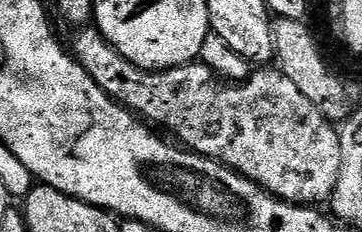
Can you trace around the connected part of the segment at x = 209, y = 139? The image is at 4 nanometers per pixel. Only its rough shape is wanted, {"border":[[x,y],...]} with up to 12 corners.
{"border":[[82,27],[96,87],[279,201],[333,198],[342,133],[277,68],[141,69]]}

